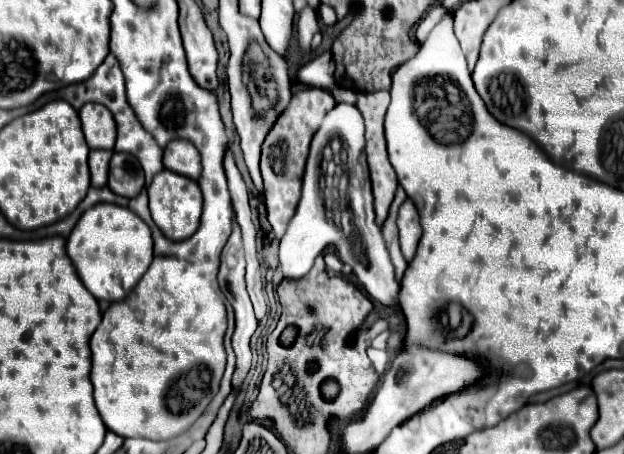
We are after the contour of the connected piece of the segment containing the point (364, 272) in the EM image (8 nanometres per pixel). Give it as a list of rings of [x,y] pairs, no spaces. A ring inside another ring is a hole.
[[[336,104],[326,116],[322,126],[312,138],[310,154],[306,160],[304,170],[304,182],[302,182],[302,198],[296,208],[294,218],[288,224],[288,230],[284,238],[280,240],[280,268],[284,272],[284,278],[302,278],[310,272],[314,258],[324,250],[324,246],[334,244],[340,252],[340,260],[344,264],[350,264],[360,284],[366,288],[366,292],[376,298],[384,306],[398,306],[398,282],[394,278],[394,266],[390,264],[390,256],[384,244],[382,230],[376,224],[376,212],[374,212],[374,196],[372,196],[372,184],[370,184],[370,172],[368,172],[368,160],[366,160],[366,138],[364,138],[364,118],[360,110],[352,104]]]

